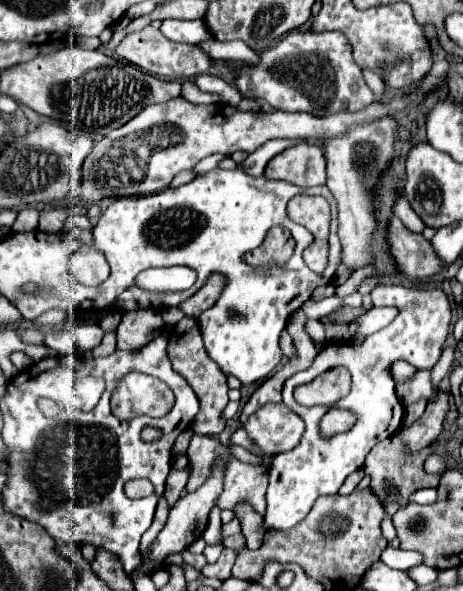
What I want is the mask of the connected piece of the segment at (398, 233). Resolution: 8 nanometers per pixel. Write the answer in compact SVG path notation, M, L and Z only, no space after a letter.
M398 217L390 221L390 251L400 267L412 279L428 279L440 269L444 269L442 259L438 259L436 249L420 233L408 231Z

